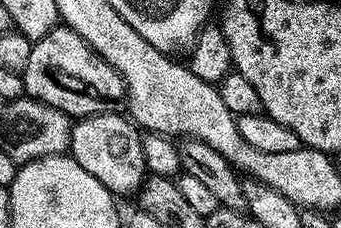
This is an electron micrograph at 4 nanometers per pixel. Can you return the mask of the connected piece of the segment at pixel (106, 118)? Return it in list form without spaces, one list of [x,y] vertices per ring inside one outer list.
[[[120,112],[79,119],[72,127],[70,156],[82,164],[82,168],[86,168],[86,172],[90,172],[90,176],[94,176],[94,180],[103,184],[113,196],[135,195],[146,177],[141,131],[135,122]]]

